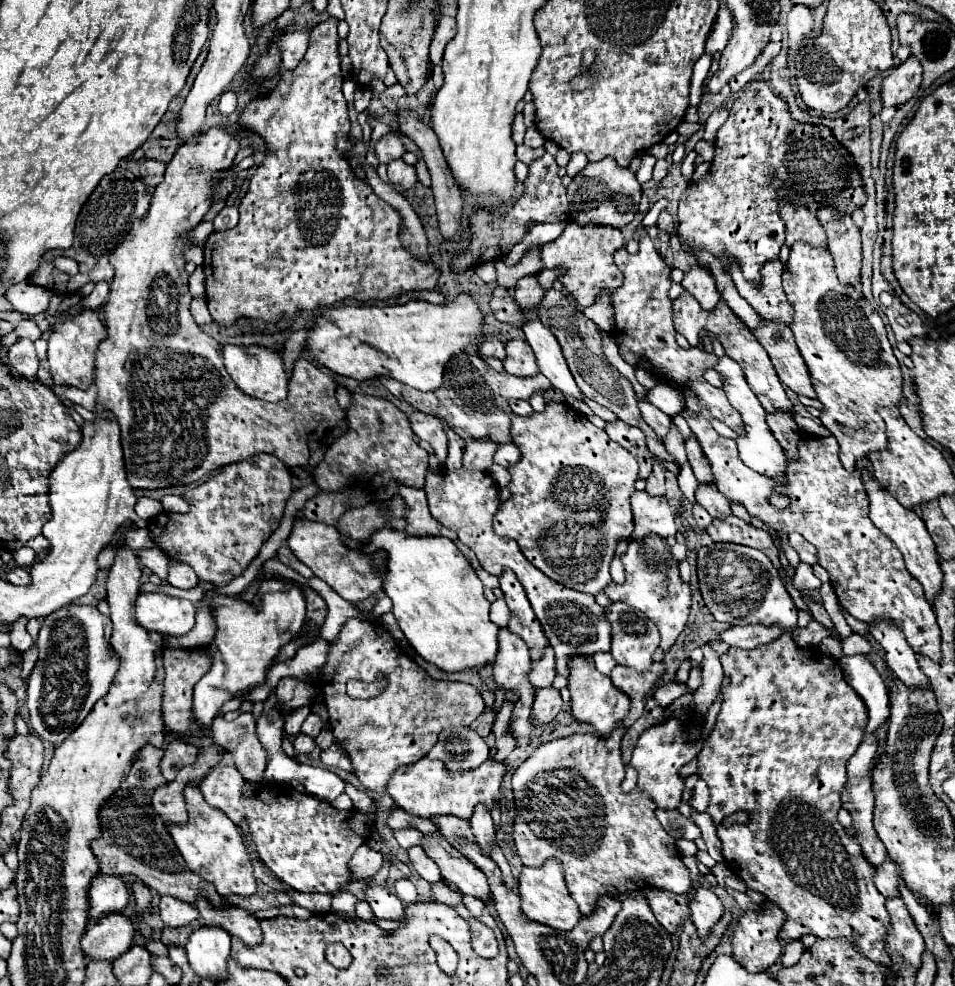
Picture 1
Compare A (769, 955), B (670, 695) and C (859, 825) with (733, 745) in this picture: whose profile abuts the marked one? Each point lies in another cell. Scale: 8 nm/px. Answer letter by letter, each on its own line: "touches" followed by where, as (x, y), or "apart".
A: touches (783, 913)
B: apart
C: touches (847, 771)

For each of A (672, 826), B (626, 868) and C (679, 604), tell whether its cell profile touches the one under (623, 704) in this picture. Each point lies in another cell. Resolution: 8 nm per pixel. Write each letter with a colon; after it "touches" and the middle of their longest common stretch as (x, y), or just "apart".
A: apart
B: touches (609, 736)
C: apart

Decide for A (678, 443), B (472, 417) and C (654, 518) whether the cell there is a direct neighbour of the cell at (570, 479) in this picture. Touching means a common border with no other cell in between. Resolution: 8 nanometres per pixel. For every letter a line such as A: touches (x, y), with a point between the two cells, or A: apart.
A: apart
B: touches (509, 427)
C: touches (632, 514)

